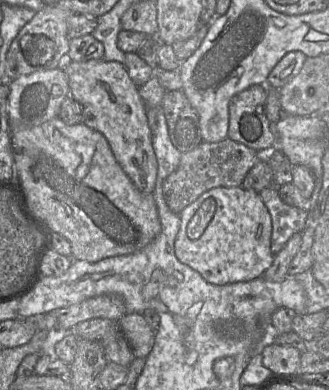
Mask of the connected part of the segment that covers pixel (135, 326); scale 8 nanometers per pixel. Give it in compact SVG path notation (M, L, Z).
M128 313L120 318L118 327L127 339L136 358L146 358L155 341L154 330L140 313Z

